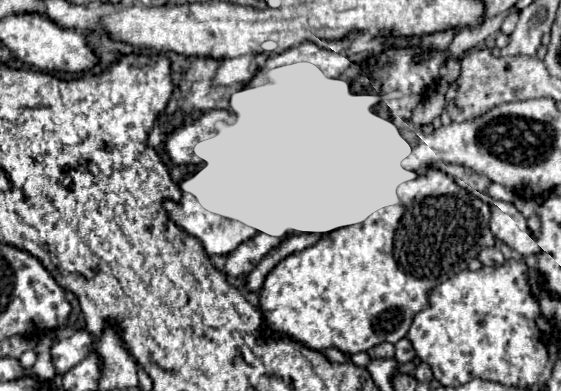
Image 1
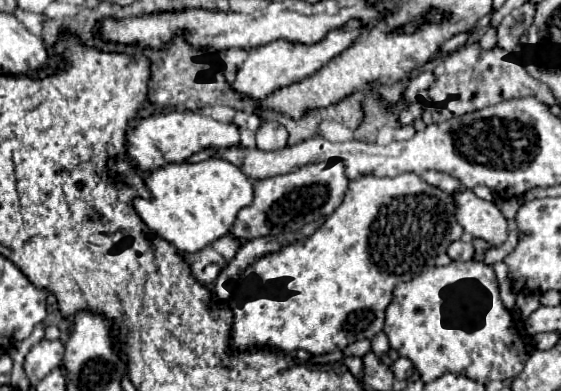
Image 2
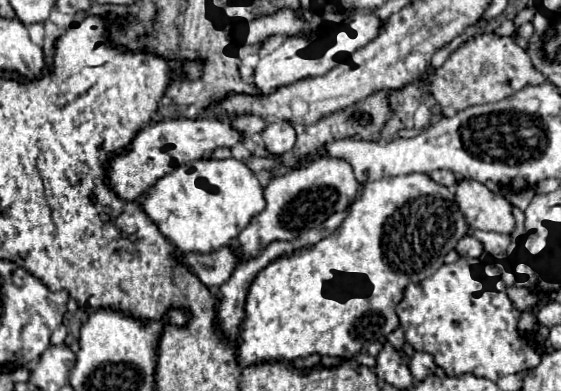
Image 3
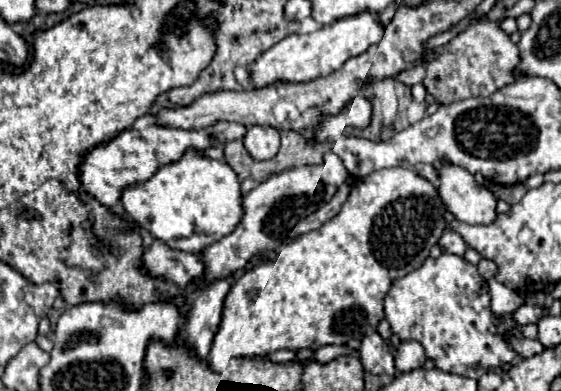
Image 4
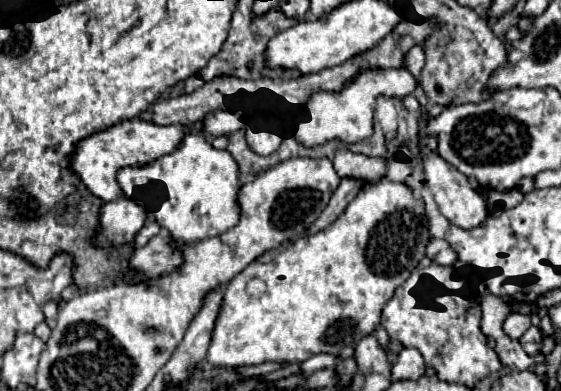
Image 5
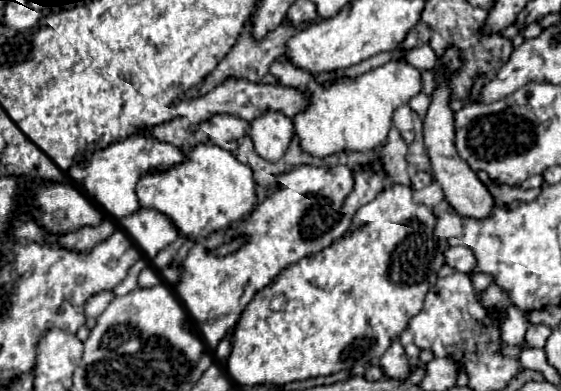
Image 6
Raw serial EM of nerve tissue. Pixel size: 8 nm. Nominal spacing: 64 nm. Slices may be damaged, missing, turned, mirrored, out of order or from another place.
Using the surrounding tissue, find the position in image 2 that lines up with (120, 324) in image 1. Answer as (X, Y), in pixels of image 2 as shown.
(97, 328)

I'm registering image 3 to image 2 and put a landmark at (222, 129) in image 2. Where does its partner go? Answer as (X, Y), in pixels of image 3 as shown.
(232, 133)

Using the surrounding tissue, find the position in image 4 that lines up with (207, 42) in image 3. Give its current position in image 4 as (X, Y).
(196, 45)

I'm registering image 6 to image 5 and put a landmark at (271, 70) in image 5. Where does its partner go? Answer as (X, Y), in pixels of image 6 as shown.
(282, 73)

